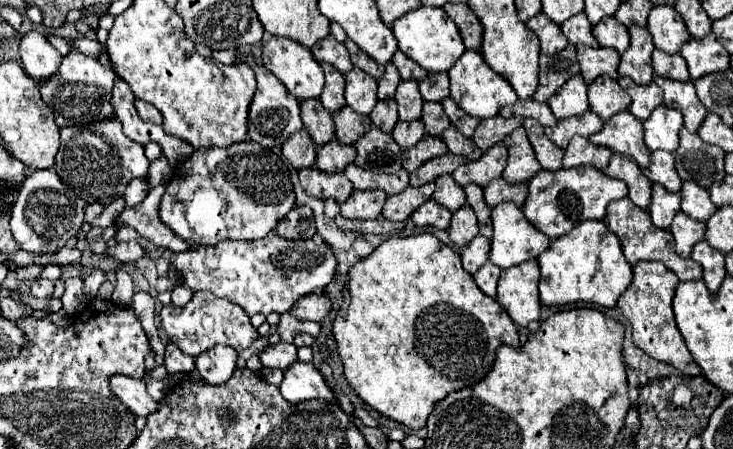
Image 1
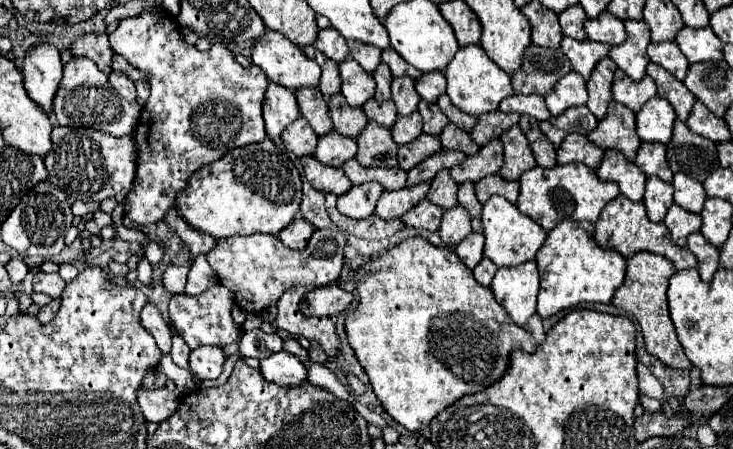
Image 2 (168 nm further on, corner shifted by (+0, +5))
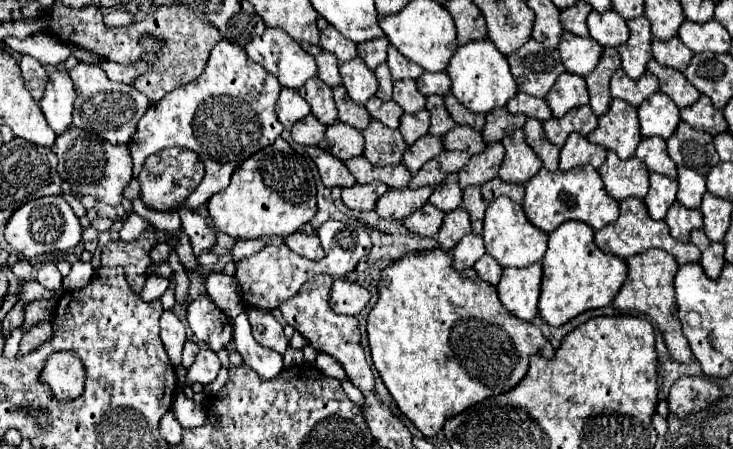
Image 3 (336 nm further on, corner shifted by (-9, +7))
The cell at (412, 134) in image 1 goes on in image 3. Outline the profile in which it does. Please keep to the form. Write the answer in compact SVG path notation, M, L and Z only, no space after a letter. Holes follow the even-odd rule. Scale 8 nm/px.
M422 110L416 114L404 114L398 130L402 132L406 144L414 144L418 138L428 134L428 126L430 126L430 112Z

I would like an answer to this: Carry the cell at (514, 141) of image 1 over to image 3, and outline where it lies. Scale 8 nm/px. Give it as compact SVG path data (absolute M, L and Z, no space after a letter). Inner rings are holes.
M516 130L512 136L506 136L502 144L506 148L506 156L504 156L504 164L500 166L498 176L504 182L524 184L542 168L542 160L528 146L522 130Z

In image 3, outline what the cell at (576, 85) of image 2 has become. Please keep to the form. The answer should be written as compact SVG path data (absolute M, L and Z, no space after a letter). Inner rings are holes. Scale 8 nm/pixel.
M564 72L558 80L556 86L548 92L546 102L552 108L552 114L556 118L564 116L568 110L588 104L590 96L588 96L588 88L586 88L586 80L578 74L570 74Z

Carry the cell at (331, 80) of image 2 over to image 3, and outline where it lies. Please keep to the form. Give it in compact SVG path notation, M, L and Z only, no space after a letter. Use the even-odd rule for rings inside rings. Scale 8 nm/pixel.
M302 44L302 46L316 58L318 78L322 78L332 88L338 86L338 84L342 84L342 76L338 72L338 58L332 52L320 50L318 46L312 46L312 44Z

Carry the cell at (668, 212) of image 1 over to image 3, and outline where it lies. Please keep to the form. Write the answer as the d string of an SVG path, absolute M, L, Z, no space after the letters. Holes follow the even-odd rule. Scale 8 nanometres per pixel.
M650 174L650 190L644 198L644 204L648 206L648 212L654 220L664 220L668 208L676 200L676 192L678 192L676 182L660 174Z

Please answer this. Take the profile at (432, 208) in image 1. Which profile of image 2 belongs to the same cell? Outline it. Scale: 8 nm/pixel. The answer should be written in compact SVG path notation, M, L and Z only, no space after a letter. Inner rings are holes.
M423 200L415 208L411 208L407 214L403 214L401 220L405 222L405 226L437 232L439 224L441 224L441 214L443 214L443 210L439 206L433 206L429 200Z

